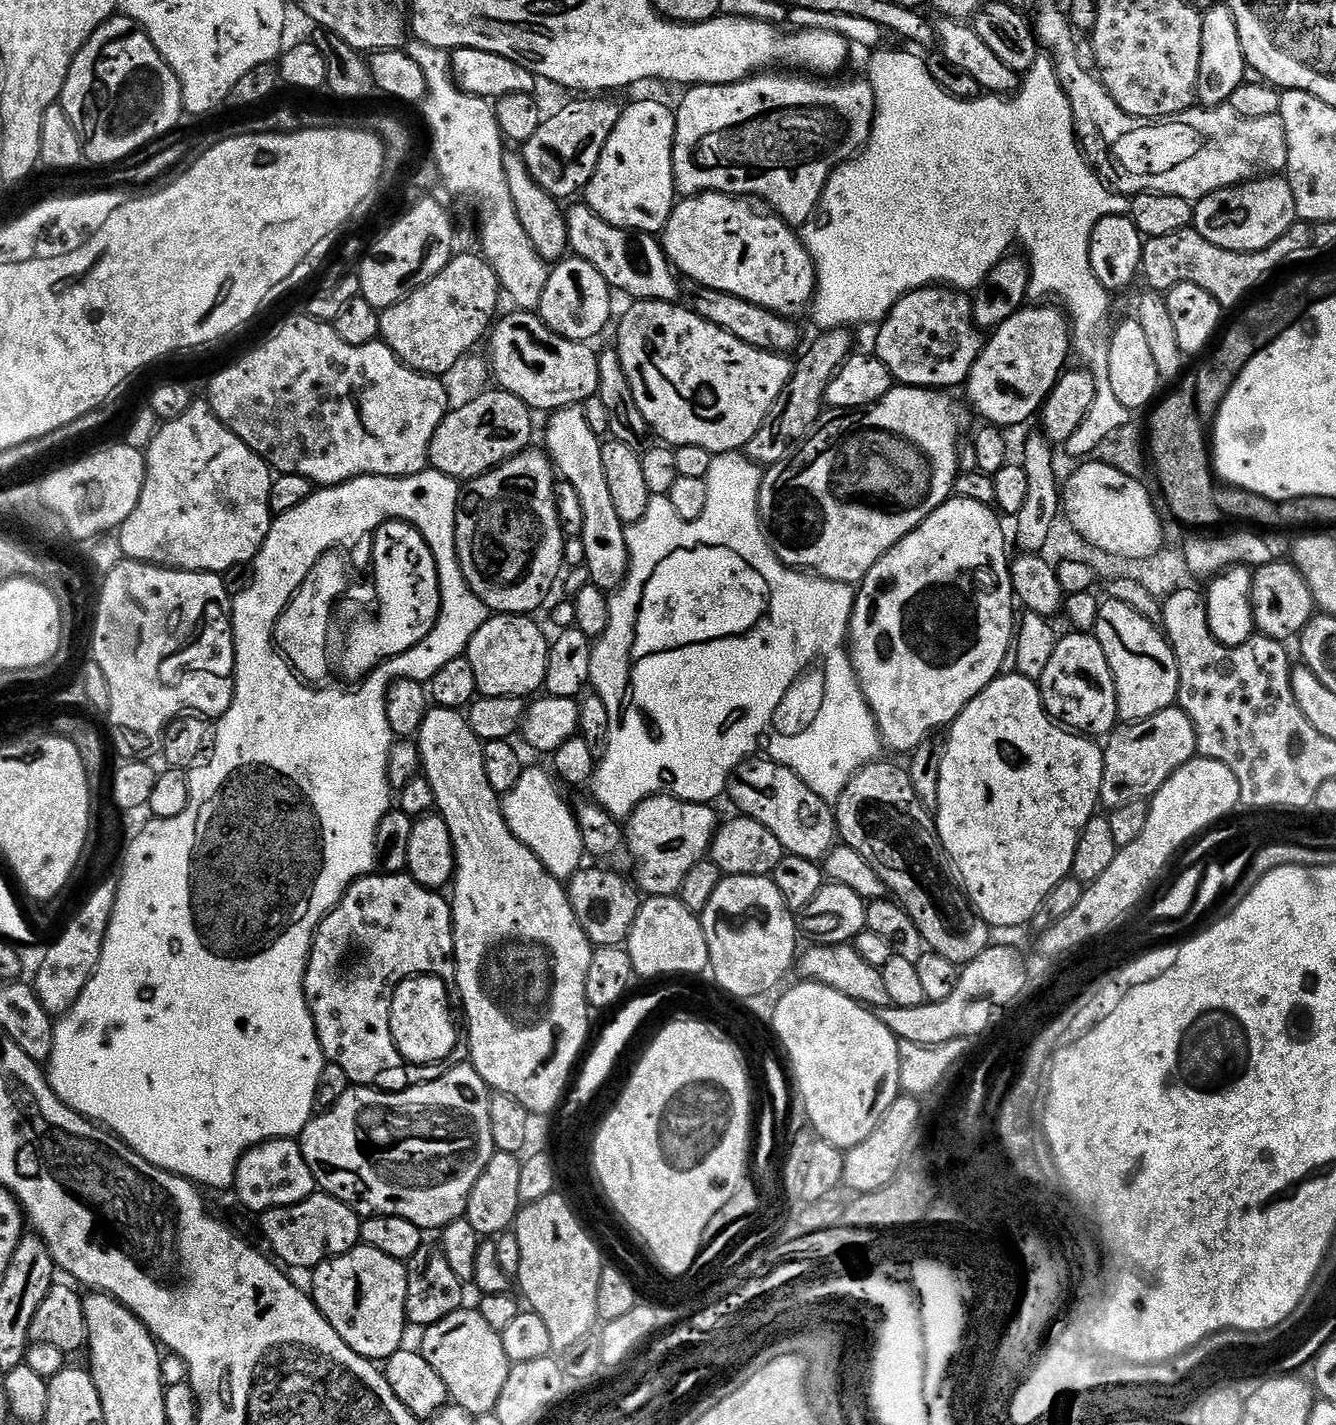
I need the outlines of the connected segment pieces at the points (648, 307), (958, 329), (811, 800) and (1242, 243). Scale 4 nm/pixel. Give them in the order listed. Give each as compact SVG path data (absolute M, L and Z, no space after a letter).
M638 300L629 305L628 313L620 320L614 348L630 382L634 402L638 402L638 410L642 410L648 427L659 439L660 436L664 439L661 441L665 445L676 448L702 446L713 454L747 449L754 434L768 421L778 398L788 389L793 361L787 355L748 345L704 320L691 307L679 308L679 303L667 300Z
M947 286L919 288L903 296L879 325L874 354L888 367L897 385L910 388L934 388L937 390L958 389L968 382L971 368L983 351L986 336L976 324L972 312L973 297L967 291Z
M748 758L748 761L736 772L736 781L732 784L732 796L740 807L737 809L743 815L762 822L774 834L774 838L782 842L787 855L820 862L838 844L838 829L833 805L818 794L814 794L814 790L806 786L804 779L785 764L778 764L771 758Z
M1279 175L1250 180L1247 184L1237 184L1235 188L1219 188L1217 192L1209 192L1201 200L1195 201L1194 208L1196 208L1196 221L1194 221L1196 232L1202 234L1206 242L1214 242L1214 246L1222 246L1222 250L1235 252L1257 252L1270 247L1298 220L1292 188L1288 185L1287 179Z

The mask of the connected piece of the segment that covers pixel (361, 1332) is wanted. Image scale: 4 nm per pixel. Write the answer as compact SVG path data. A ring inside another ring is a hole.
M361 1243L341 1256L332 1256L321 1262L317 1268L311 1269L312 1288L310 1295L318 1310L338 1330L342 1342L367 1360L383 1362L389 1360L398 1349L405 1347L404 1328L409 1327L406 1314L406 1286L408 1270L405 1261L390 1258L390 1254L382 1254L382 1250L374 1250L370 1245Z

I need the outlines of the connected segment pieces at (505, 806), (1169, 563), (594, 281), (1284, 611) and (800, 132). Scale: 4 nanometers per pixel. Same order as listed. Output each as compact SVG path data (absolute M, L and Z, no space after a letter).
M536 766L525 767L518 780L518 786L505 793L501 799L501 808L511 832L520 842L537 854L558 851L560 834L574 836L579 833L573 807L570 804L568 806L565 800L559 796L554 784L555 779L550 774L549 776Z
M1061 516L1050 528L1046 537L1045 545L1040 553L1043 560L1052 567L1058 567L1062 562L1081 562L1094 570L1097 577L1104 582L1116 580L1135 580L1146 587L1159 600L1164 600L1180 589L1189 588L1193 585L1194 577L1187 566L1184 553L1181 549L1165 547L1154 556L1144 558L1125 558L1116 556L1106 550L1095 546L1085 539L1075 527L1070 525L1067 517Z
M572 254L559 261L559 263L551 269L549 281L546 282L545 292L541 296L538 315L540 315L558 335L565 336L571 340L592 342L595 341L595 336L607 326L608 319L612 316L612 296L614 297L613 289L608 287L606 278L603 277L598 269L580 256Z
M1275 562L1257 567L1252 581L1252 609L1256 619L1256 632L1278 641L1288 642L1299 637L1317 611L1316 599L1306 578L1291 562Z
M772 70L767 74L750 76L736 84L698 84L687 89L688 92L676 113L676 141L672 151L674 162L674 178L676 190L681 197L698 196L701 192L725 192L728 196L741 198L757 198L761 196L781 220L793 226L803 226L815 217L821 202L824 188L828 184L833 172L848 160L854 160L868 146L868 139L872 136L872 123L876 121L876 91L867 79L840 80L833 82L828 78L813 78L808 74L789 74L784 70Z

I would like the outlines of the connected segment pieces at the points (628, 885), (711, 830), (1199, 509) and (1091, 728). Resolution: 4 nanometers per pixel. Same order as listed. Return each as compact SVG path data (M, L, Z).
M584 868L573 874L572 881L567 881L570 906L582 930L597 949L623 945L634 926L634 918L638 918L642 896L637 885L629 877L628 880L608 868Z
M661 794L643 800L626 820L626 852L636 859L635 883L641 893L648 896L676 896L684 879L694 866L709 855L713 837L716 835L718 819L711 803L695 804L689 800L679 800L676 796Z
M1196 370L1187 371L1177 385L1178 390L1164 402L1157 403L1159 406L1153 412L1146 430L1146 442L1149 457L1158 472L1160 488L1173 516L1192 528L1212 528L1221 521L1223 522L1224 515L1217 498L1219 487L1211 464L1211 449L1206 424L1197 410L1197 383L1198 372Z
M1077 630L1070 632L1069 636L1061 635L1057 639L1054 654L1038 680L1044 708L1053 720L1069 730L1089 738L1107 737L1117 727L1120 714L1110 662L1095 635Z

